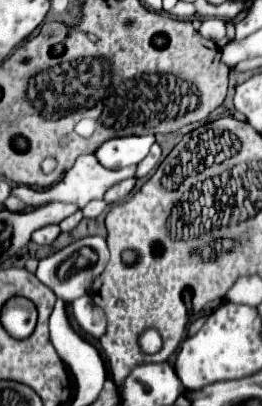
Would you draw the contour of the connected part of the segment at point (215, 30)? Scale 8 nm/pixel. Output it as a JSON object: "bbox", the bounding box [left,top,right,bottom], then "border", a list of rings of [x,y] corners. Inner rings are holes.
{"bbox":[198,17,226,41],"border":[[[216,17],[205,19],[202,21],[198,32],[206,39],[220,41],[226,35],[226,22]]]}

